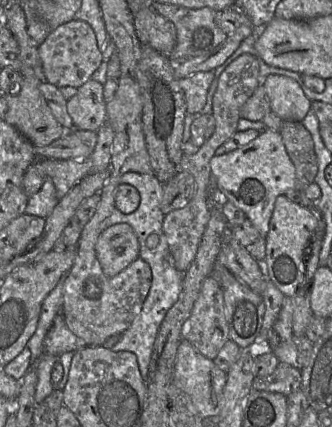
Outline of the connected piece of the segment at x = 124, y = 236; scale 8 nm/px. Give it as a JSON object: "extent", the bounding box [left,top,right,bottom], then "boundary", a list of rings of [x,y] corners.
{"extent":[95,223,140,277],"boundary":[[[120,223],[102,231],[95,252],[104,274],[113,277],[139,257],[140,245],[133,228]]]}

